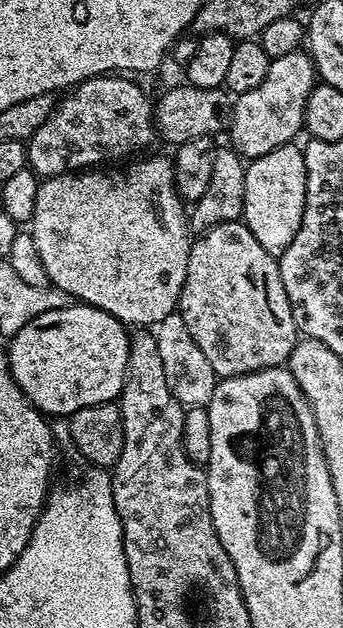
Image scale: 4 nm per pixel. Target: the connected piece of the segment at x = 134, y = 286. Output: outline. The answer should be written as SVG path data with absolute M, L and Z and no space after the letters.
M146 157L127 163L132 165L92 167L40 180L37 207L33 207L29 222L48 282L75 295L79 303L97 307L128 327L153 327L165 315L176 312L193 240L185 202L174 183L172 158Z

